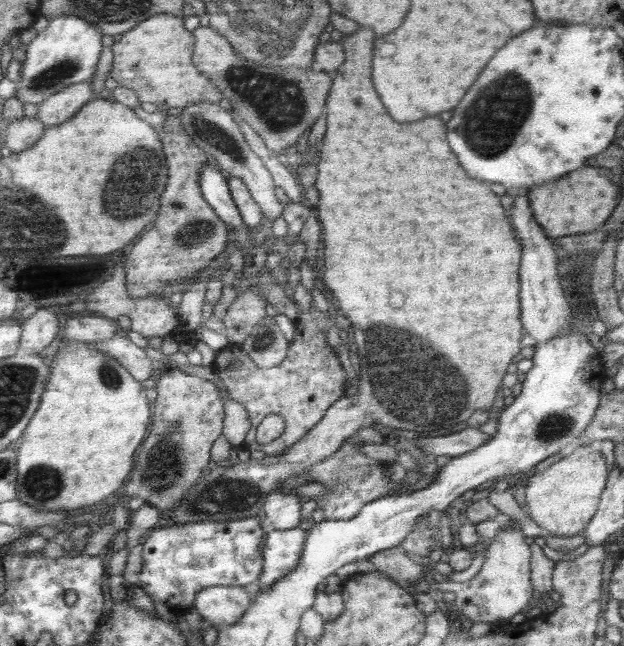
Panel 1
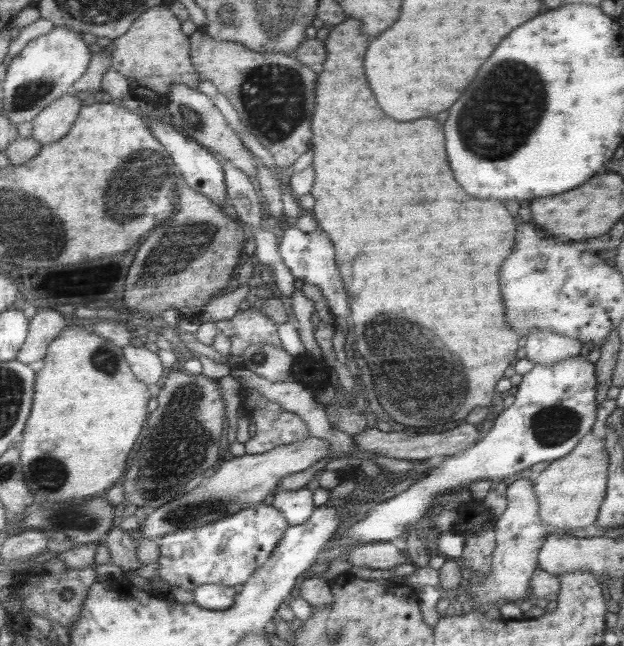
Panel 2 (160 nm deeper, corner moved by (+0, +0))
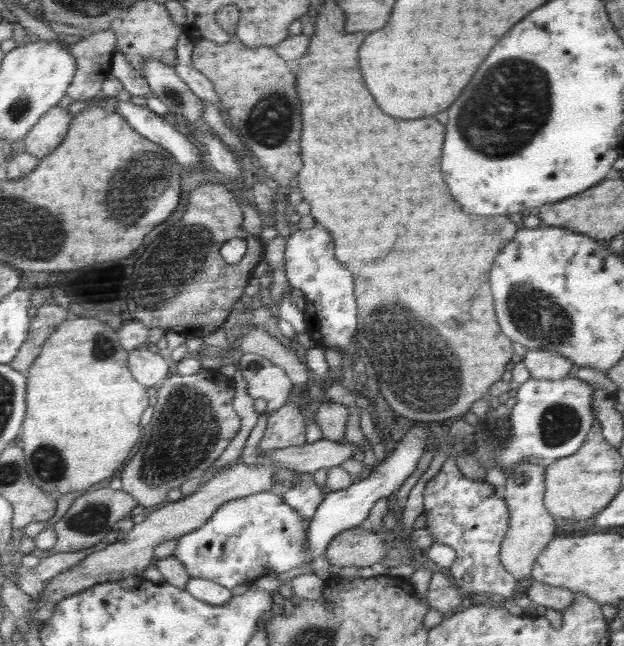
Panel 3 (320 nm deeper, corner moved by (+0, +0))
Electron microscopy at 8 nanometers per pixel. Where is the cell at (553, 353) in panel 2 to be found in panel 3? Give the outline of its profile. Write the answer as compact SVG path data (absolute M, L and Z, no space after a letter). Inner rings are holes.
M530 350L523 356L532 379L560 380L575 371L574 362L552 350Z

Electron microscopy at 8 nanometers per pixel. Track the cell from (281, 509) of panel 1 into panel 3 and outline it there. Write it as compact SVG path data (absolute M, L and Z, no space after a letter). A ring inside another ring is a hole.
M301 473L282 497L303 519L309 520L314 517L316 509L323 502L325 490L314 481L313 475Z

